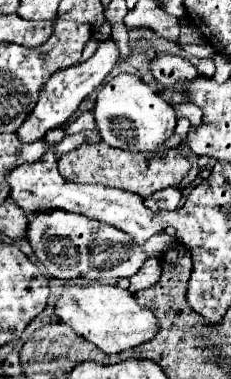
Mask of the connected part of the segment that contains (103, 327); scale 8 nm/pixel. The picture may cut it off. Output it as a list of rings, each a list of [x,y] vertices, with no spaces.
[[[90,284],[90,286],[64,286],[62,296],[54,306],[54,314],[66,326],[70,326],[76,334],[84,336],[102,352],[116,354],[138,346],[150,338],[154,338],[158,330],[158,320],[152,310],[136,304],[136,298],[130,290],[108,284]]]

